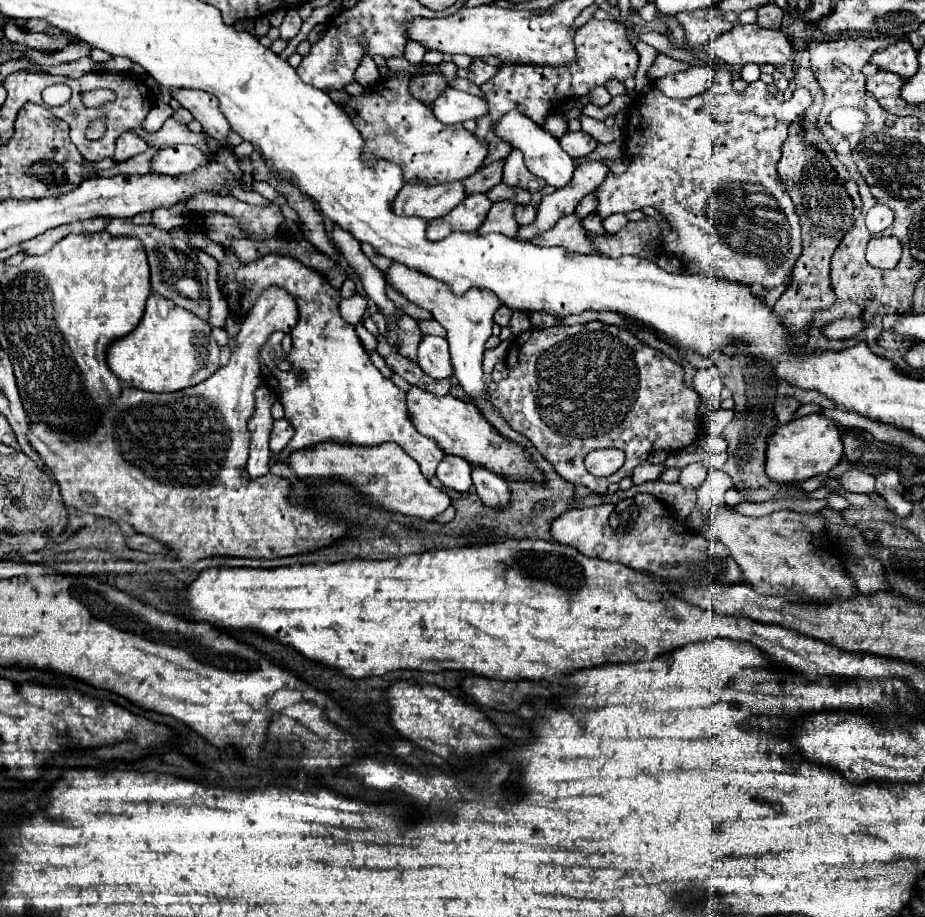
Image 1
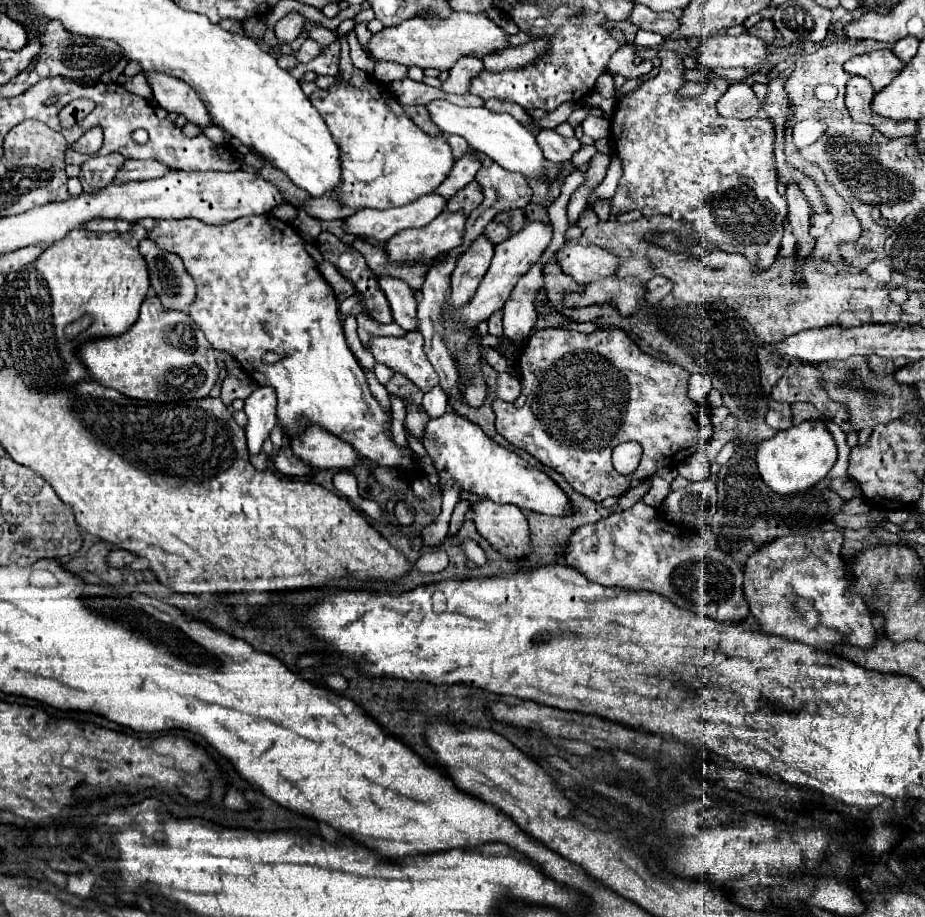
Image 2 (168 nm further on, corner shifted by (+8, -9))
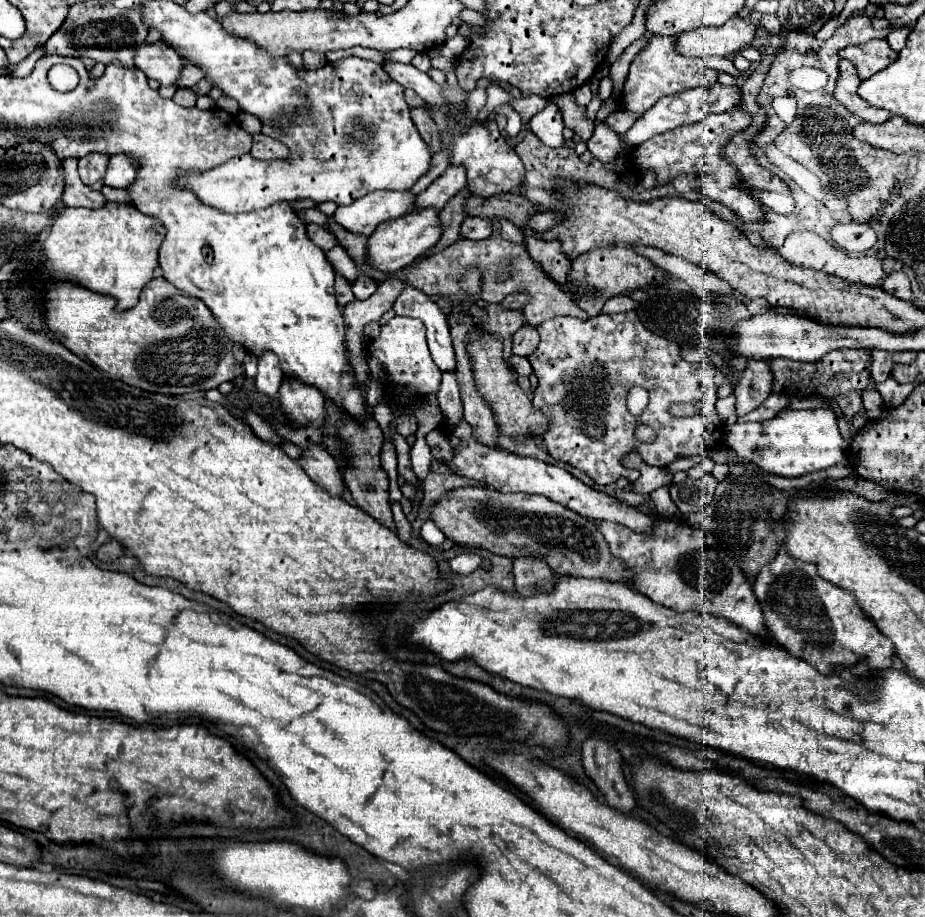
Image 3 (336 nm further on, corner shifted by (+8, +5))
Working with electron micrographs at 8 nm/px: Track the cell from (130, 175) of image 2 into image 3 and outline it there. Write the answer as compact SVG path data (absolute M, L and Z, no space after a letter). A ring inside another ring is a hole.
M114 154L108 162L108 172L104 176L104 184L112 188L128 188L138 176L140 164L128 154Z

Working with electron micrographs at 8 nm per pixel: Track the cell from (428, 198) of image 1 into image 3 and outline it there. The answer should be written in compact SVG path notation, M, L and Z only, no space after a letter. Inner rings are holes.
M372 192L348 206L338 206L334 220L354 234L370 236L378 224L400 218L416 208L416 194L404 192Z

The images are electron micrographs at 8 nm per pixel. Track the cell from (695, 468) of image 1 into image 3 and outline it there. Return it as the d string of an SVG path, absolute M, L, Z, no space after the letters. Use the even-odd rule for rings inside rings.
M710 474L702 476L700 480L694 478L686 478L680 484L670 484L670 496L672 502L678 506L678 510L684 516L696 514L700 512L704 506L708 506L714 498L714 490L716 490L716 478Z

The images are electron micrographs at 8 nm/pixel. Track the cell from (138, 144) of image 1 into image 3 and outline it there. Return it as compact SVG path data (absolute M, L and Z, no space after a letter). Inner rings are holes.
M90 152L88 156L80 158L78 160L78 172L80 172L82 182L86 186L90 186L92 190L102 190L108 160L110 160L110 156L102 154L102 152Z

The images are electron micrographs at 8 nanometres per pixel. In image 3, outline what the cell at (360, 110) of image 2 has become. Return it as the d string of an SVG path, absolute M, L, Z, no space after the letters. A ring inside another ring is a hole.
M358 56L342 58L318 70L306 70L306 72L300 70L300 76L308 84L308 98L312 104L310 120L304 122L302 118L294 118L292 122L288 122L288 128L284 126L284 130L264 126L266 134L274 134L274 138L282 140L288 148L292 148L292 156L288 160L266 162L266 160L256 160L252 156L236 156L204 172L180 172L174 178L174 186L192 190L202 204L208 204L210 208L228 214L252 212L268 208L280 200L298 200L298 198L310 198L316 204L330 200L336 202L338 206L344 206L352 204L356 198L374 190L412 188L414 182L430 170L432 152L428 144L424 144L424 140L420 138L410 118L408 104L404 100L404 86L400 86L390 78L380 80L380 74L386 74L380 64L374 64Z

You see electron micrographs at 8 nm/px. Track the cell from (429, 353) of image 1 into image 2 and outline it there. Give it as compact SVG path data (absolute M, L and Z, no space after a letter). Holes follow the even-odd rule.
M440 386L432 388L430 392L424 394L424 400L422 400L422 406L424 406L424 412L430 414L430 418L438 418L440 414L446 412L446 406L448 406L448 398L444 394L444 390Z

